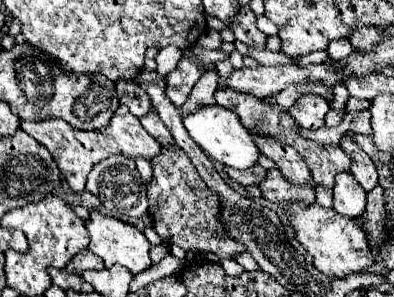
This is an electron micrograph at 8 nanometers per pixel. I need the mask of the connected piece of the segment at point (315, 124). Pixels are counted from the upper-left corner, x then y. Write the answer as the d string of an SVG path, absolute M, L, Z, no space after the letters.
M307 94L307 96L301 96L293 108L289 110L291 116L297 120L297 124L301 128L307 128L307 130L317 130L325 124L325 114L329 110L329 102L321 96L313 96L313 94Z

